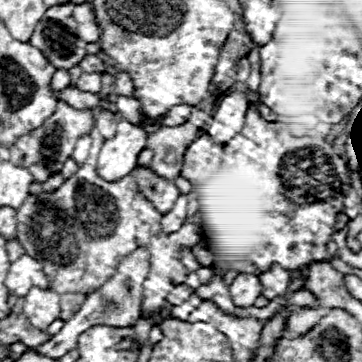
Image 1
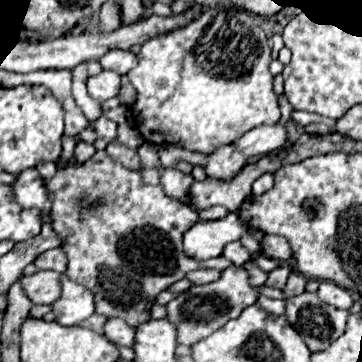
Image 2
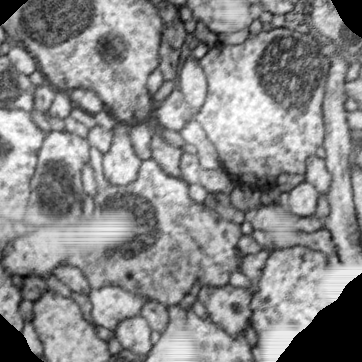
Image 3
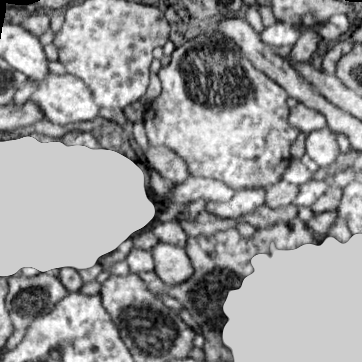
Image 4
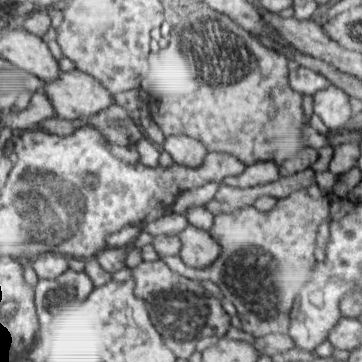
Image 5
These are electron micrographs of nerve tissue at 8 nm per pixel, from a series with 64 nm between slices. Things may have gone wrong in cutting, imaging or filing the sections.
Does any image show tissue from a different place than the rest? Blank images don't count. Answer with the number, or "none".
none

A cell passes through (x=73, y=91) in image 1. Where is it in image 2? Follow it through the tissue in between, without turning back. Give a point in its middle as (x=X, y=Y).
(x=257, y=278)

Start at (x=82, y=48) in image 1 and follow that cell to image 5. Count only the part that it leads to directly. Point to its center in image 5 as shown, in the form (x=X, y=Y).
(x=56, y=300)

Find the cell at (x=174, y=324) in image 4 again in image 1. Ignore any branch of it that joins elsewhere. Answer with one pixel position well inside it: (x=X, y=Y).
(x=43, y=151)

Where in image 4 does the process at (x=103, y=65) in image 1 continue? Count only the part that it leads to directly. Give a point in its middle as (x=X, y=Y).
(x=68, y=275)

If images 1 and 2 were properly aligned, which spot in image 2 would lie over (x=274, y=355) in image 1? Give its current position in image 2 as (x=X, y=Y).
(x=45, y=47)

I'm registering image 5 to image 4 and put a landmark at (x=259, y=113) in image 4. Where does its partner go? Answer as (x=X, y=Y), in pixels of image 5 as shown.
(x=262, y=83)

